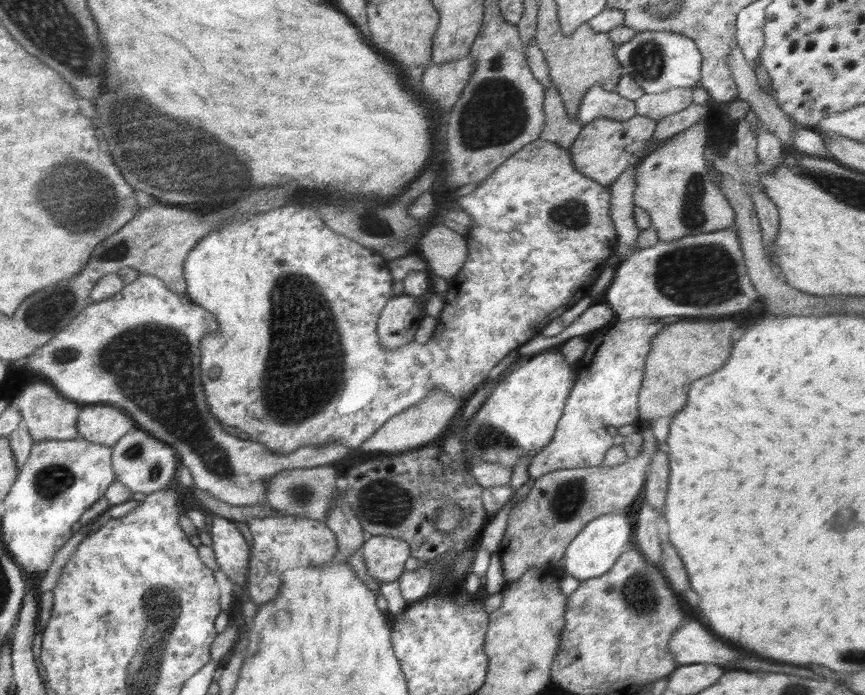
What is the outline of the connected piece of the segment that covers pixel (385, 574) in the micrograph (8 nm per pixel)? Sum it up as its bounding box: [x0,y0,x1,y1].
[361,535,411,582]

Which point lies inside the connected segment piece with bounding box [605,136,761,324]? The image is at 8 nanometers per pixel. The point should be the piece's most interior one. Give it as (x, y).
(702, 275)

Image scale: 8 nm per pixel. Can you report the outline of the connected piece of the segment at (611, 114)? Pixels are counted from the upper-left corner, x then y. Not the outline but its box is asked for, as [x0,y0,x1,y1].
[576,85,636,126]

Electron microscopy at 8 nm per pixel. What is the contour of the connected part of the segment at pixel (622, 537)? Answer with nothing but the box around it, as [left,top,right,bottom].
[561,512,633,581]

